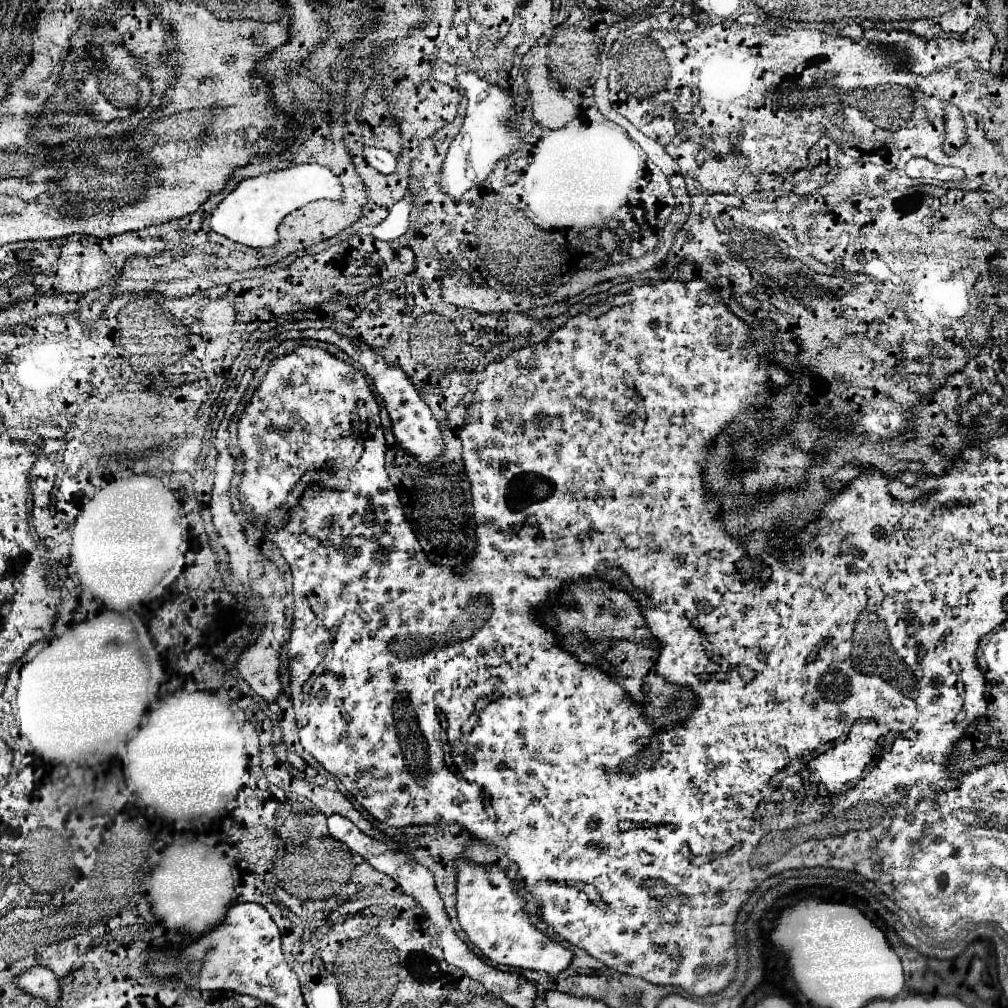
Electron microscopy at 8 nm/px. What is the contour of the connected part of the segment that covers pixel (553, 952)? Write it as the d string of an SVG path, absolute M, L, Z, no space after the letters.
M463 861L463 865L459 865L457 917L469 941L473 941L485 957L499 965L545 971L549 975L563 971L571 963L573 953L561 943L553 943L547 935L537 931L523 911L523 905L525 901L515 893L511 879L495 865L489 869L483 869L469 861Z

